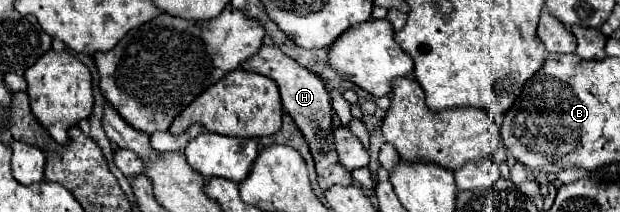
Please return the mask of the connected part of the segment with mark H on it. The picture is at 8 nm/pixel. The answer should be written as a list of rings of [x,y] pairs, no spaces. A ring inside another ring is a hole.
[[[261,46],[261,52],[251,56],[249,60],[245,60],[241,68],[249,70],[249,72],[263,74],[263,76],[269,76],[271,80],[277,82],[279,92],[281,92],[281,100],[283,100],[283,108],[295,120],[297,128],[305,136],[305,140],[309,144],[309,150],[313,154],[319,188],[327,190],[335,184],[349,186],[353,182],[353,178],[351,178],[351,172],[347,168],[343,168],[343,164],[339,162],[339,154],[335,150],[335,140],[333,140],[335,126],[333,126],[333,120],[331,120],[331,116],[333,116],[331,98],[329,98],[323,82],[319,80],[319,76],[315,76],[307,68],[299,66],[293,58],[283,54],[277,46]]]

